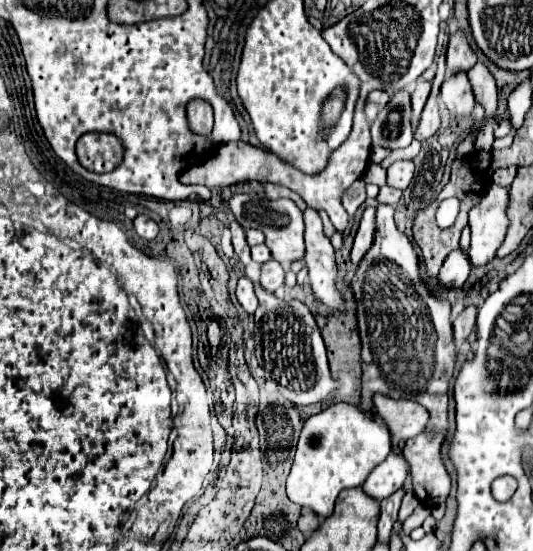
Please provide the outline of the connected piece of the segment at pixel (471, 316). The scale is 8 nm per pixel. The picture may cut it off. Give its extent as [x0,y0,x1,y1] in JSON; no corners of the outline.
[453,307,477,345]

